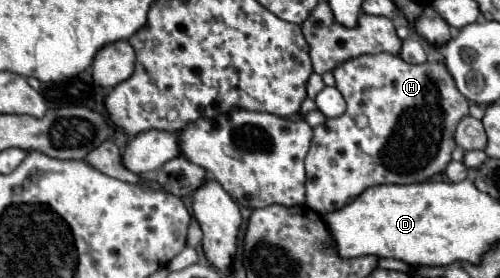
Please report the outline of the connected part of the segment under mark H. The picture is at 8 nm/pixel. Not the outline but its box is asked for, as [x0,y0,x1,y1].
[305,54,469,216]

